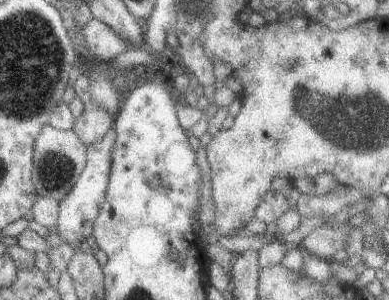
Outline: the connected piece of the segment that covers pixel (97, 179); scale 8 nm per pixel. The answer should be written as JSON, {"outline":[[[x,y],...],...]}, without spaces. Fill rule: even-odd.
{"outline":[[[108,129],[98,141],[85,147],[85,165],[67,195],[57,203],[57,219],[54,226],[60,239],[73,249],[83,248],[85,239],[92,234],[92,225],[96,220],[99,207],[104,201],[105,189],[110,177],[110,155],[115,143],[114,129]]]}

